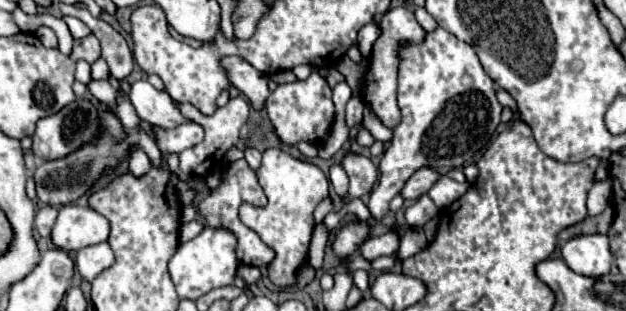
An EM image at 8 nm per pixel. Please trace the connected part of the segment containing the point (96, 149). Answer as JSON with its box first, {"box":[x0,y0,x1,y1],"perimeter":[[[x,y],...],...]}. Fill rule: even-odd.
{"box":[35,112,129,206],"perimeter":[[[105,112],[103,114],[103,130],[101,130],[101,138],[97,144],[85,144],[83,148],[79,148],[77,152],[69,154],[67,158],[61,160],[53,160],[53,162],[41,162],[35,170],[35,182],[37,182],[37,196],[43,204],[49,206],[65,206],[75,202],[79,196],[83,196],[91,184],[103,174],[103,170],[107,166],[117,166],[127,158],[129,152],[129,142],[125,138],[125,128],[119,122],[119,118],[115,114]]]}

